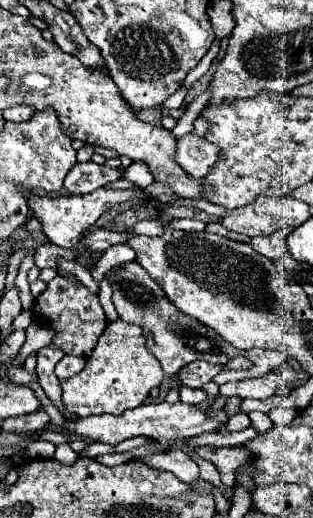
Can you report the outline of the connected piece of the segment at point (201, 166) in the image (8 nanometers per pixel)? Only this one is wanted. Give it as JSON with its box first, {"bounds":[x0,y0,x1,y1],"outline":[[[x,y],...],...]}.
{"bounds":[174,134,218,180],"outline":[[[186,134],[176,138],[174,160],[190,178],[198,180],[204,178],[210,172],[210,166],[218,160],[218,148],[200,136]]]}

